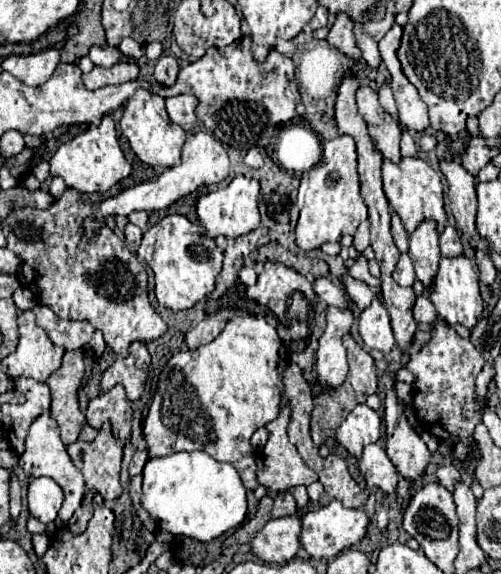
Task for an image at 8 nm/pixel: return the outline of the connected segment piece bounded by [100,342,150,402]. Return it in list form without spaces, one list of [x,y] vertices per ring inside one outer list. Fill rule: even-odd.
[[[142,342],[130,346],[130,356],[116,358],[116,362],[102,374],[100,387],[102,392],[122,384],[130,402],[136,402],[144,392],[144,382],[150,368],[150,354]]]

